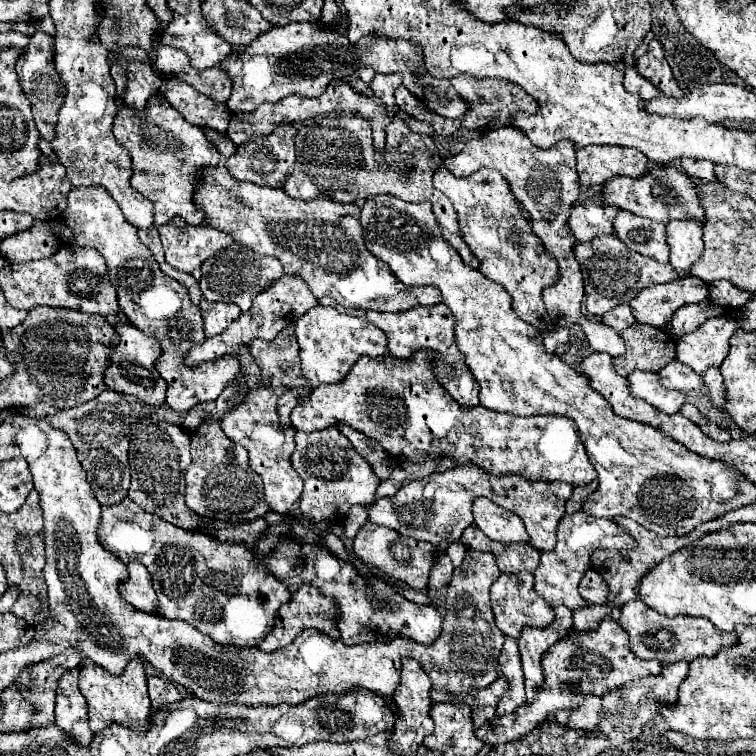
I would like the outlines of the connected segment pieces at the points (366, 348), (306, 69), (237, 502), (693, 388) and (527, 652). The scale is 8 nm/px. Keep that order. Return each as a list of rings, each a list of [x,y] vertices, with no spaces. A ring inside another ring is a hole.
[[[316,306],[310,312],[306,312],[300,320],[296,320],[296,338],[300,346],[300,358],[302,358],[302,374],[308,380],[304,388],[292,388],[286,390],[284,396],[278,398],[278,414],[280,414],[280,424],[288,428],[290,414],[298,404],[298,398],[308,396],[314,388],[320,384],[338,384],[346,378],[346,374],[352,370],[356,360],[360,356],[388,356],[388,346],[386,346],[386,334],[372,326],[366,316],[350,316],[350,314],[340,314],[336,308],[330,306]]]
[[[300,22],[288,26],[274,26],[264,36],[256,38],[240,54],[226,56],[220,66],[232,76],[232,96],[226,102],[232,114],[252,112],[262,102],[278,102],[290,94],[320,96],[332,80],[348,80],[360,68],[372,68],[378,74],[400,72],[404,86],[426,104],[434,114],[464,120],[470,110],[468,102],[452,88],[450,80],[436,80],[424,66],[424,54],[420,44],[412,44],[402,38],[386,38],[368,34],[358,42],[350,42],[346,34],[334,28],[322,28],[320,22]],[[290,70],[290,74],[282,72]]]
[[[202,422],[192,436],[192,464],[184,474],[184,504],[198,516],[240,522],[256,520],[268,512],[262,496],[262,480],[248,468],[246,450],[226,438],[220,422]]]
[[[672,360],[672,364],[666,364],[658,374],[660,374],[660,382],[672,390],[698,392],[704,388],[702,376],[692,372],[686,364],[680,364],[678,360]]]
[[[556,608],[556,620],[548,628],[524,628],[524,636],[518,640],[520,648],[520,658],[522,658],[522,668],[526,676],[526,704],[532,704],[542,682],[544,682],[544,672],[540,666],[542,656],[546,650],[562,640],[566,632],[572,628],[572,612],[566,608]]]

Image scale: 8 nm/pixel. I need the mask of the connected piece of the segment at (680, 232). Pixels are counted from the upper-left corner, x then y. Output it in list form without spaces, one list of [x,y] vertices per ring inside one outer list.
[[[670,220],[666,224],[670,264],[680,274],[678,278],[688,278],[690,266],[702,256],[702,226],[696,220]]]

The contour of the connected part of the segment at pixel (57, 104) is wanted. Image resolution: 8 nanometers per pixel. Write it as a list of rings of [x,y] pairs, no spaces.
[[[36,32],[30,38],[30,46],[24,50],[24,54],[20,56],[20,60],[16,62],[16,72],[18,72],[18,80],[22,86],[22,92],[26,94],[26,98],[32,104],[32,114],[34,114],[34,122],[40,130],[40,136],[44,140],[54,140],[56,138],[56,122],[58,122],[58,112],[64,104],[64,82],[60,78],[60,74],[54,68],[54,50],[52,50],[52,36],[46,32]]]

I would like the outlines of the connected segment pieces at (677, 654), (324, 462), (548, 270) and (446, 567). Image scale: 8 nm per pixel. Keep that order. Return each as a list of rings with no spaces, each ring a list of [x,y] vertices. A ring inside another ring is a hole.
[[[640,600],[626,602],[620,610],[618,622],[626,632],[630,632],[630,648],[632,652],[636,652],[636,656],[646,660],[654,658],[662,664],[674,664],[680,660],[692,662],[698,656],[716,656],[716,652],[720,652],[722,648],[734,646],[738,642],[736,632],[720,632],[720,628],[716,628],[710,620],[704,620],[700,616],[668,618],[658,614],[654,608],[646,606]]]
[[[326,428],[324,432],[296,432],[296,450],[292,454],[292,466],[304,480],[300,496],[300,512],[308,522],[340,520],[354,504],[372,504],[374,492],[380,484],[368,462],[348,444],[338,428]]]
[[[442,156],[438,170],[434,172],[434,188],[452,200],[462,236],[466,244],[470,244],[474,256],[480,260],[480,272],[498,282],[512,296],[514,312],[524,322],[544,332],[550,326],[550,320],[542,302],[542,290],[558,282],[558,262],[546,252],[540,238],[532,232],[530,216],[514,198],[508,180],[498,170],[486,168],[474,172],[472,176],[456,178],[444,164]]]
[[[440,554],[432,572],[430,572],[430,588],[444,588],[448,586],[448,580],[452,578],[452,562],[448,558],[448,554]]]

